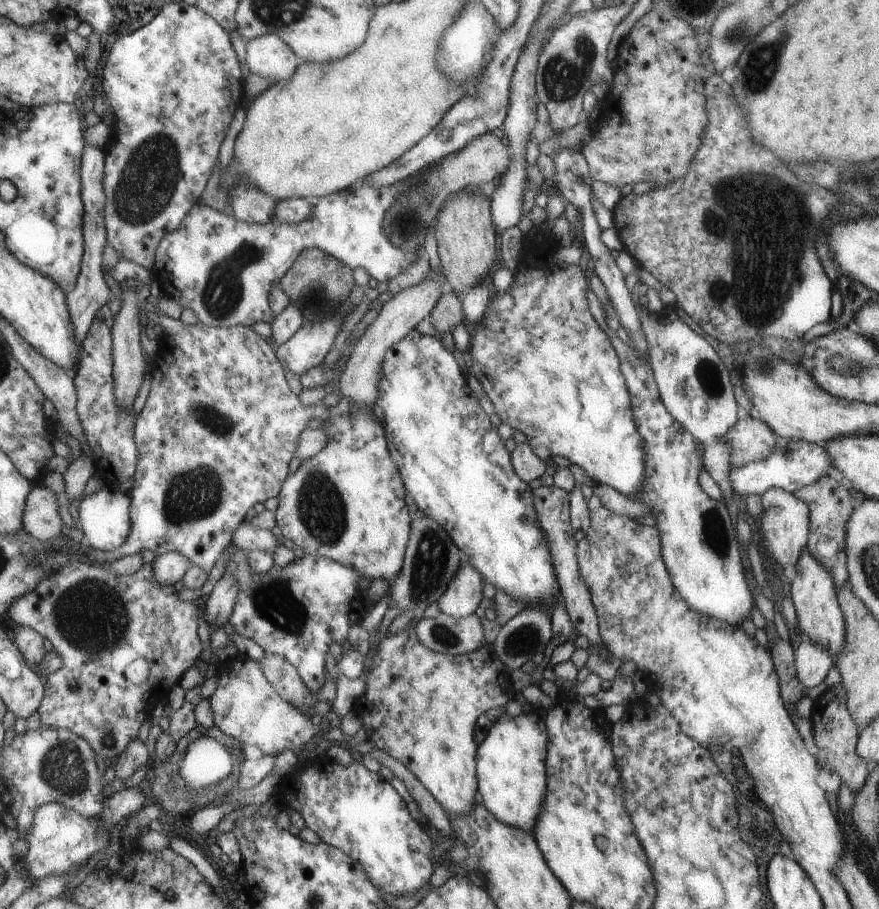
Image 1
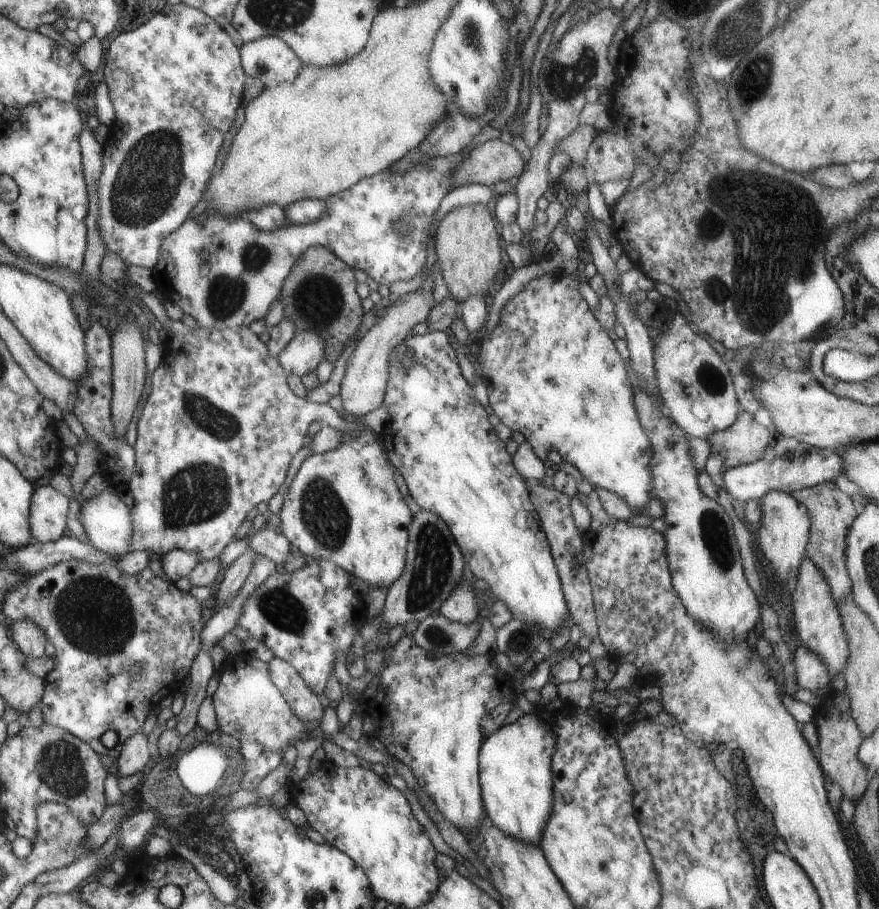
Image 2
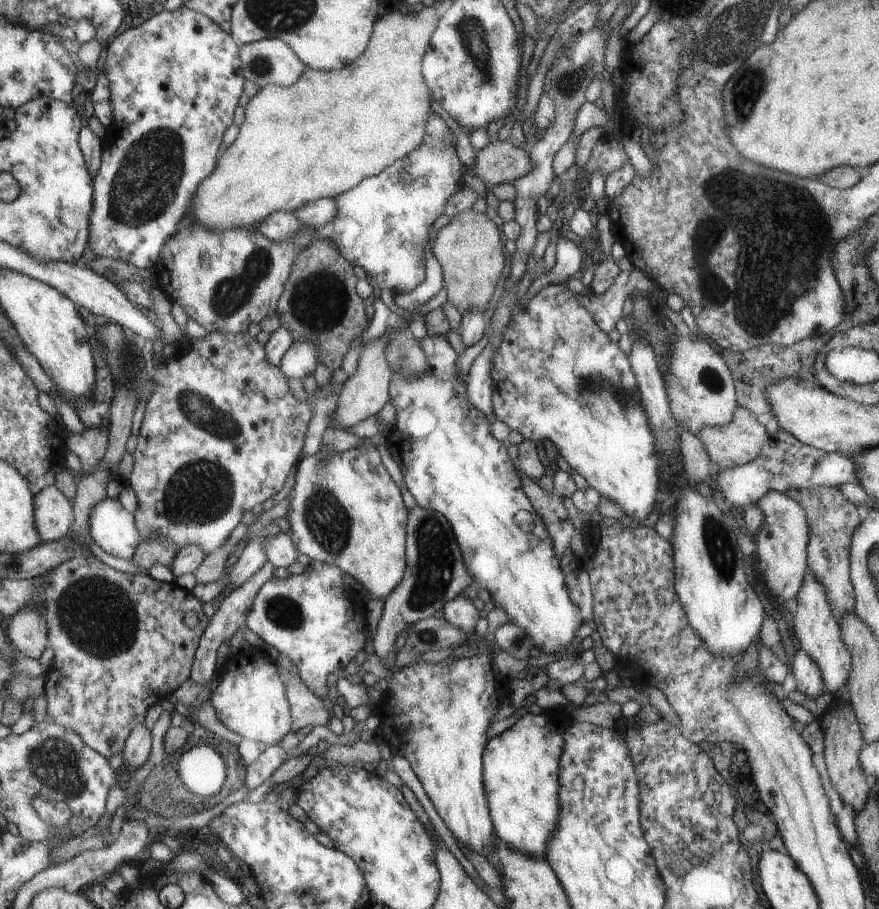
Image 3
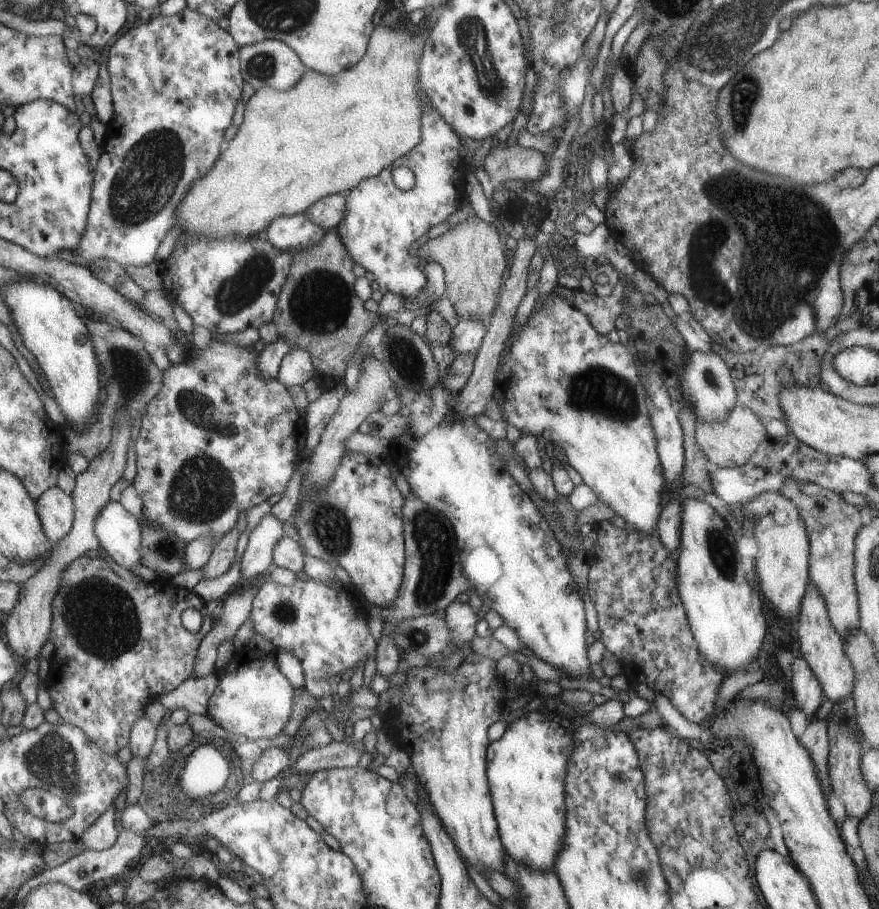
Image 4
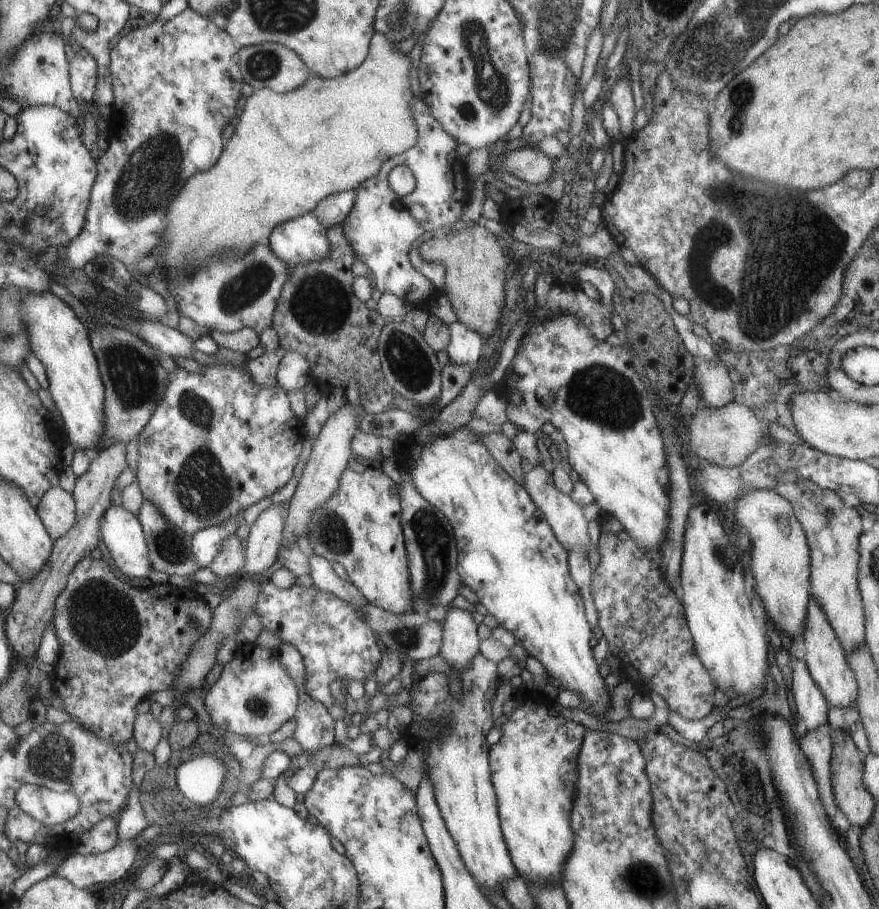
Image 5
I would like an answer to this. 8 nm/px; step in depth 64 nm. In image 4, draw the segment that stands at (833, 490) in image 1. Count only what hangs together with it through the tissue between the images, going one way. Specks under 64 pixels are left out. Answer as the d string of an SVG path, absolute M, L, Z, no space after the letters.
M786 479L779 492L797 506L798 514L801 514L808 535L808 580L820 592L838 634L845 638L853 629L859 629L859 595L854 562L855 536L861 528L859 512L853 506L847 506L837 491L815 483Z

